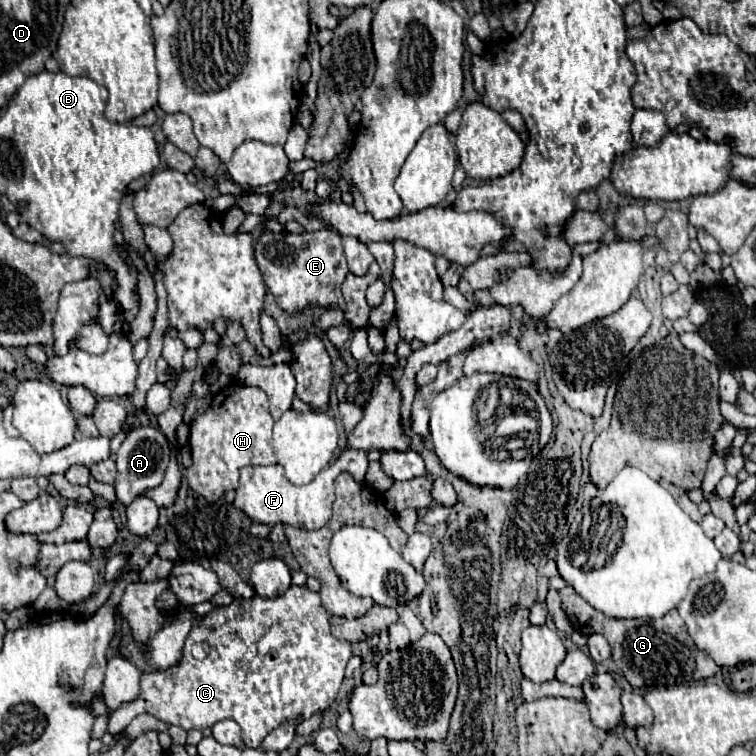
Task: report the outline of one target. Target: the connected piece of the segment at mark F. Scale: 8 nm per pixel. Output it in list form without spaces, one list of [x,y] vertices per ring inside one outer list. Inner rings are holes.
[[[348,448],[342,452],[342,456],[330,466],[324,468],[310,484],[296,486],[284,476],[284,468],[280,464],[274,466],[246,466],[240,470],[240,486],[236,490],[234,508],[242,510],[252,522],[274,526],[278,522],[290,524],[304,530],[318,530],[328,524],[332,516],[332,502],[334,502],[334,478],[348,470],[358,483],[365,482],[368,458],[364,450]]]

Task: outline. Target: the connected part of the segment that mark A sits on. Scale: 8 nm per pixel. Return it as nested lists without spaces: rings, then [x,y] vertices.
[[[152,426],[132,428],[132,432],[126,436],[126,440],[122,442],[116,454],[118,476],[114,486],[116,486],[116,498],[122,506],[128,506],[140,494],[160,486],[160,482],[164,480],[164,470],[168,466],[168,454],[170,454],[170,444],[158,428],[152,428]]]

